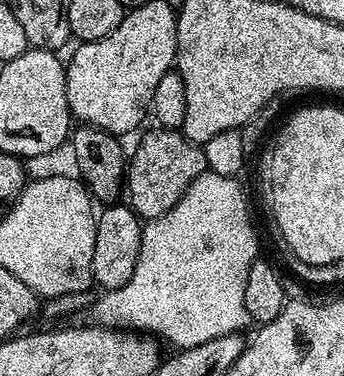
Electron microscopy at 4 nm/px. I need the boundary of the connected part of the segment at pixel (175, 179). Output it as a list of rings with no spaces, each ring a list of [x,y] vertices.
[[[160,126],[153,128],[140,138],[125,168],[126,203],[144,222],[161,218],[173,210],[188,186],[201,173],[208,171],[206,154],[200,145],[193,143],[182,131]]]

